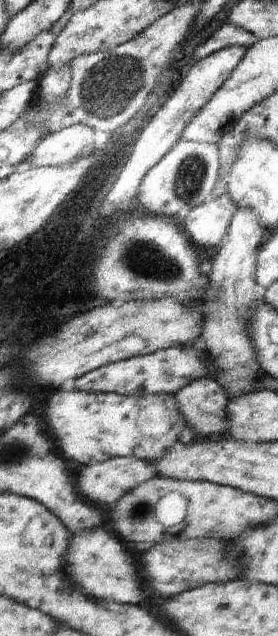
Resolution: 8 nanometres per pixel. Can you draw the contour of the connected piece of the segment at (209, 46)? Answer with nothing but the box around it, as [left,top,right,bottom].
[193,22,259,61]

